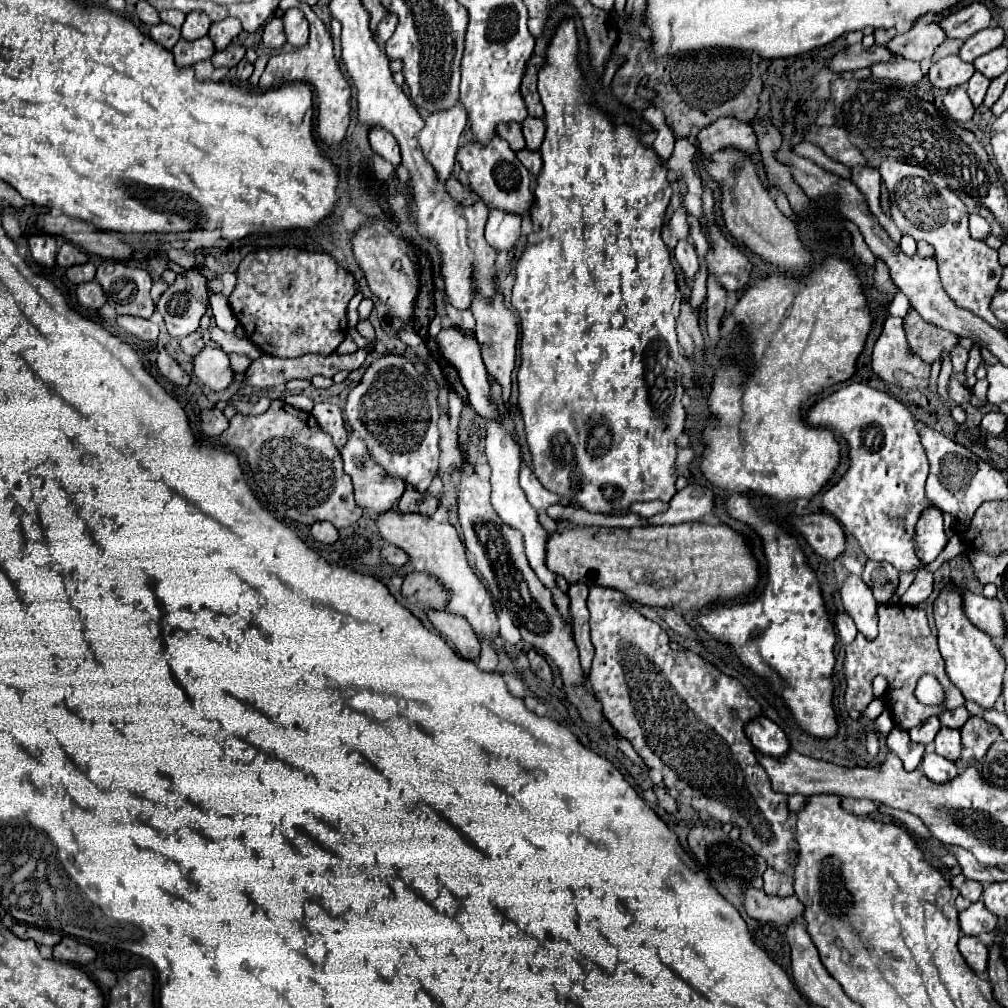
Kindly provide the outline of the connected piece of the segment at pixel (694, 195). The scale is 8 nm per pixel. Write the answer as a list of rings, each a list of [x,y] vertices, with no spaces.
[[[677,139],[675,141],[675,151],[673,155],[663,161],[663,167],[675,177],[677,183],[683,183],[687,187],[687,191],[683,193],[683,201],[687,201],[687,209],[691,211],[691,215],[697,217],[699,221],[703,221],[703,206],[701,201],[701,177],[693,167],[693,155],[695,155],[697,147],[693,147],[693,143],[689,139]]]

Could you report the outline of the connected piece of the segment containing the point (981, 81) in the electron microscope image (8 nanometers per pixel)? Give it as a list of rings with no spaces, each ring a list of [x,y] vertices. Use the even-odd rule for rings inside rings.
[[[975,71],[973,77],[967,81],[967,91],[969,91],[969,97],[975,107],[979,107],[983,103],[987,87],[989,87],[989,79],[985,75],[981,75],[979,71]]]

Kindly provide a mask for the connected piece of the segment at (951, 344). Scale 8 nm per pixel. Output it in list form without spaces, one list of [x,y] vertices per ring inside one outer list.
[[[909,309],[903,325],[911,351],[927,365],[933,365],[935,361],[941,363],[941,353],[951,353],[959,345],[959,337],[955,333],[927,323],[915,309]]]

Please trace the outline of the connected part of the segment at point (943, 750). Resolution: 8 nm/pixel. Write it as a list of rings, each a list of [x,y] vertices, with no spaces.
[[[941,727],[941,731],[937,733],[935,737],[935,751],[949,759],[949,761],[955,761],[961,753],[961,741],[959,741],[959,729],[947,729],[947,727]]]

